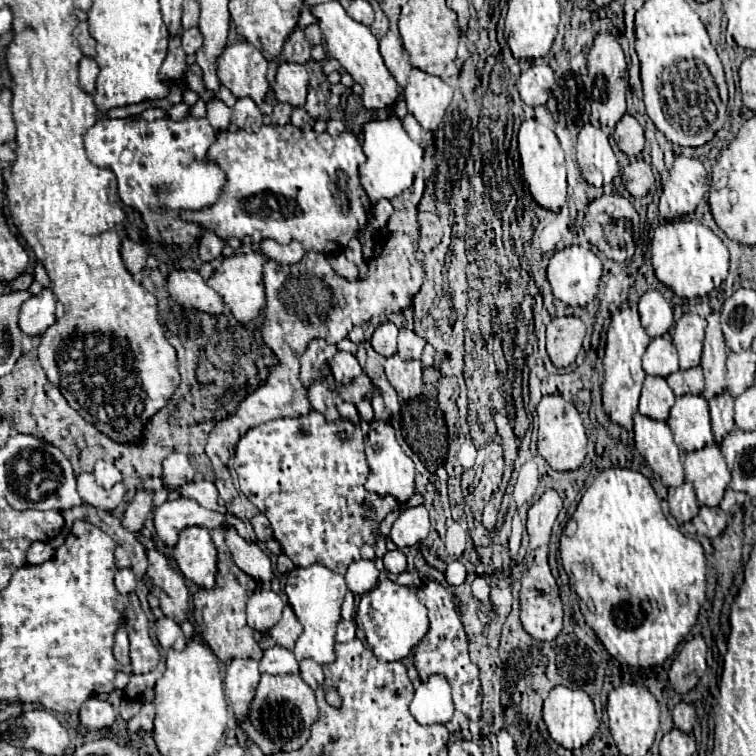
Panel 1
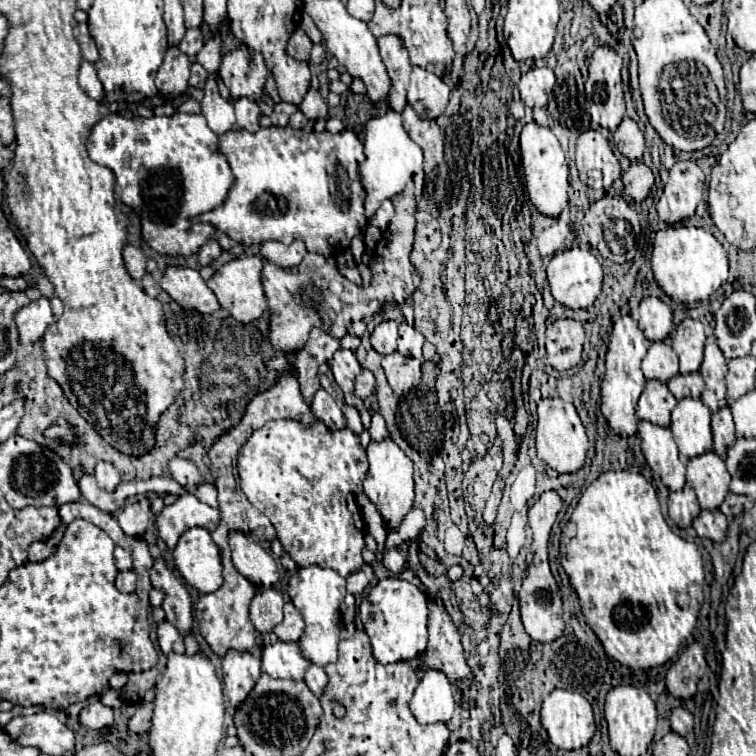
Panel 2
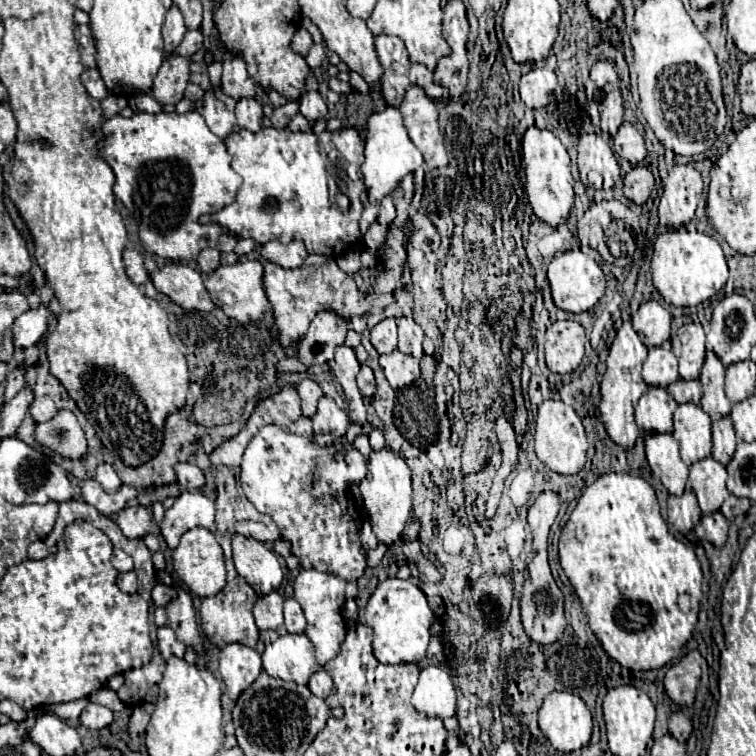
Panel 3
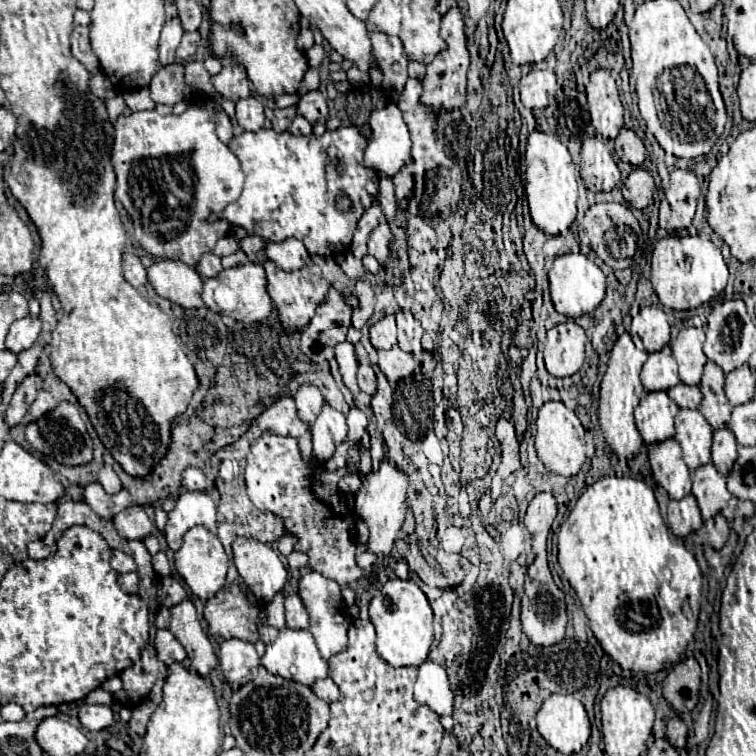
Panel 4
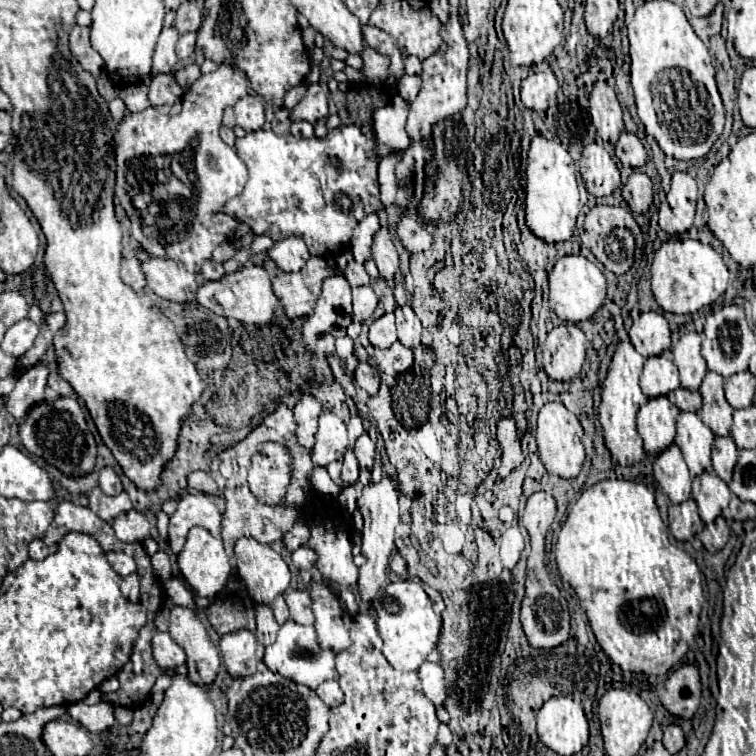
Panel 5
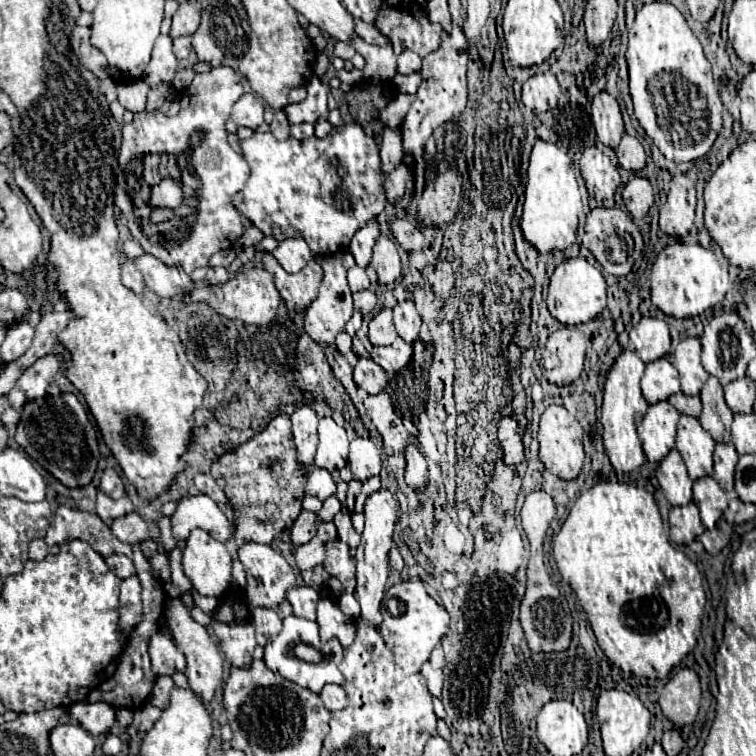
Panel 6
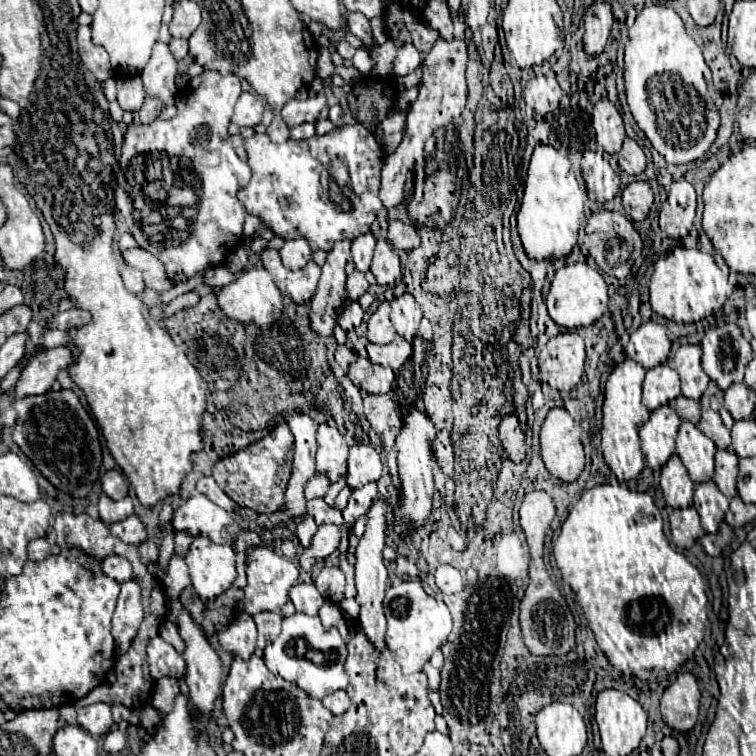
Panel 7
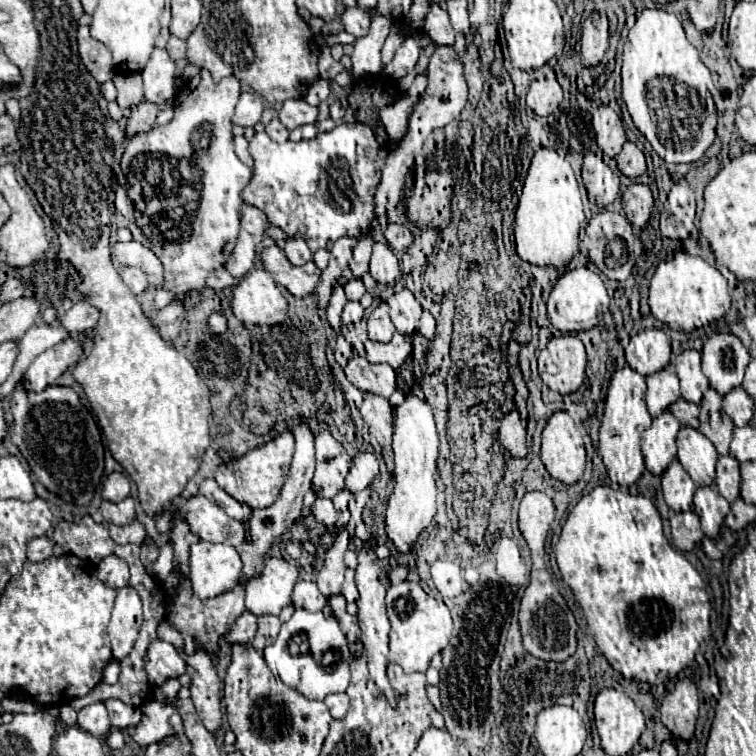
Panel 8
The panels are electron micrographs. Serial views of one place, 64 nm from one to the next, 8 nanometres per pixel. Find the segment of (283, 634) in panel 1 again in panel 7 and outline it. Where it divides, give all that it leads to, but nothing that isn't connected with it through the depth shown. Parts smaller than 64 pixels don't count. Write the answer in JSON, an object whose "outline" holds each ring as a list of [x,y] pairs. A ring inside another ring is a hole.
{"outline":[[[296,584],[290,590],[290,600],[294,602],[294,606],[296,606],[298,612],[304,612],[308,616],[316,616],[318,608],[324,602],[322,594],[316,590],[314,584]]]}

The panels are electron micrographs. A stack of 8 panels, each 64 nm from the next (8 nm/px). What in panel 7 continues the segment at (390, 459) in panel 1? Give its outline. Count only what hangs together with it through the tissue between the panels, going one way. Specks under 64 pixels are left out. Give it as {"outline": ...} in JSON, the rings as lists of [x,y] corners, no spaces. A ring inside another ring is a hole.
{"outline":[[[382,498],[374,500],[368,514],[366,514],[366,532],[360,538],[360,544],[356,548],[356,602],[360,604],[360,628],[368,634],[370,642],[374,644],[384,644],[384,632],[386,632],[386,618],[382,612],[382,600],[386,592],[386,582],[388,582],[388,570],[382,558],[382,550],[386,548],[386,530],[390,528],[390,504]]]}

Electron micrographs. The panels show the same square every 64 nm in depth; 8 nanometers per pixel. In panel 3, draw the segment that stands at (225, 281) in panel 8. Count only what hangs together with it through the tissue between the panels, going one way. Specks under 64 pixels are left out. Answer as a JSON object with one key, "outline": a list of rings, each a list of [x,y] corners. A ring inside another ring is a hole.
{"outline":[[[204,248],[198,256],[198,266],[202,272],[214,272],[220,266],[220,252],[216,248]]]}

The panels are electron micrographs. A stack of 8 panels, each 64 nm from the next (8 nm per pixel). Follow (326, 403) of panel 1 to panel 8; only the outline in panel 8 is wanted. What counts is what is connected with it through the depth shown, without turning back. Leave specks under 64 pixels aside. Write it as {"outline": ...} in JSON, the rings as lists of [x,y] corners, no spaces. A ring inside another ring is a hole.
{"outline":[[[330,430],[316,434],[316,474],[312,488],[318,490],[318,496],[332,500],[344,488],[350,462],[352,458],[346,448],[332,436]]]}

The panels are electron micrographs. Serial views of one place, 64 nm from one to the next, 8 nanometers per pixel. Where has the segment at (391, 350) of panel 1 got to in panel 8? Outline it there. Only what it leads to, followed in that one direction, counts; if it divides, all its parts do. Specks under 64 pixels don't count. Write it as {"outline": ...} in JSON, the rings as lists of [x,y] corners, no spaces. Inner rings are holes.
{"outline":[[[382,302],[368,318],[368,336],[374,342],[390,342],[396,328],[388,316],[388,304]]]}

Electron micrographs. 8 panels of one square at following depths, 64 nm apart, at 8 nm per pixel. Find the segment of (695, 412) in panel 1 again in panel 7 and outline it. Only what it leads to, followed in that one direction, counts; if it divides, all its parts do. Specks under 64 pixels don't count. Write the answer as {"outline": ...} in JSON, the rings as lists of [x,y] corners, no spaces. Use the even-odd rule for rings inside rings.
{"outline":[[[682,420],[678,438],[676,438],[676,454],[688,470],[692,482],[706,482],[714,476],[714,452],[716,444],[698,430],[690,420]]]}

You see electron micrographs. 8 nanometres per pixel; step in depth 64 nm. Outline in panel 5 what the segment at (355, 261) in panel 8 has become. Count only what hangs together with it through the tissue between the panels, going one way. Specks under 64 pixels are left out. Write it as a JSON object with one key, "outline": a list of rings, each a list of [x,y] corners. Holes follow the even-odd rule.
{"outline":[[[370,214],[366,216],[358,228],[354,228],[352,234],[352,242],[350,242],[350,250],[354,254],[356,262],[366,262],[370,258],[370,244],[372,244],[372,236],[374,232],[380,228],[378,224],[378,214]]]}

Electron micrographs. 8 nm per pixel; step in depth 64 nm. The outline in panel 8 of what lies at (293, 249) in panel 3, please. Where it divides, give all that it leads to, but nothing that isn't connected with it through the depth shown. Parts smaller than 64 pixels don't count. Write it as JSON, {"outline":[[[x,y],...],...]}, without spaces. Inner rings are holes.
{"outline":[[[288,238],[286,246],[284,246],[284,254],[290,260],[290,264],[294,264],[294,266],[302,266],[308,260],[312,260],[312,250],[308,248],[308,244],[302,238]]]}

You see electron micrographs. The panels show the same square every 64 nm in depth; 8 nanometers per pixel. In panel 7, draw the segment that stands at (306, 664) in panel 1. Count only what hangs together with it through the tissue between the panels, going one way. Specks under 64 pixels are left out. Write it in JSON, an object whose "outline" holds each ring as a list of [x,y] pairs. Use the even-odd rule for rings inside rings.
{"outline":[[[336,690],[336,692],[328,694],[328,696],[324,696],[324,698],[322,698],[322,704],[324,704],[332,714],[344,714],[344,712],[348,710],[348,706],[350,706],[350,698],[348,698],[348,694],[346,694],[344,690]]]}

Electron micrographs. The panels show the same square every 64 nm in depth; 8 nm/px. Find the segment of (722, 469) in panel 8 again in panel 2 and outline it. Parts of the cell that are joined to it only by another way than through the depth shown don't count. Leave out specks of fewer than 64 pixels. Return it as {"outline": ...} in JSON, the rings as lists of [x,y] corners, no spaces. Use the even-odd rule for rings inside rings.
{"outline":[[[730,406],[712,412],[712,436],[714,436],[714,452],[724,458],[726,448],[736,440]]]}

